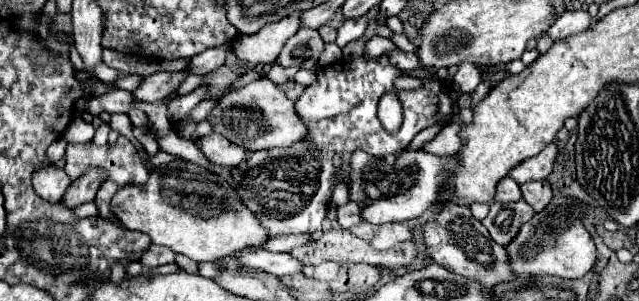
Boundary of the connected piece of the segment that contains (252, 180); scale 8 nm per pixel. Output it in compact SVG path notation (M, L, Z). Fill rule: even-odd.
M383 53L381 57L369 59L359 67L357 67L357 59L347 61L347 63L339 61L339 63L333 63L329 67L321 67L317 71L317 81L313 85L309 85L305 89L305 93L295 103L297 115L301 115L301 119L305 119L305 125L309 127L309 131L313 131L313 139L309 139L305 143L297 143L293 147L287 147L287 149L251 153L245 163L231 169L235 187L239 191L239 199L251 211L257 211L257 215L263 219L267 231L271 231L273 235L299 235L299 233L309 231L313 235L313 239L317 239L321 235L323 219L327 217L327 207L331 203L331 195L333 195L335 185L339 181L347 185L351 179L349 177L349 173L351 173L349 161L351 161L353 151L363 149L375 159L385 159L385 155L389 155L389 153L403 151L409 145L409 141L421 129L429 127L429 121L443 123L445 119L449 119L449 115L453 113L453 97L451 97L449 89L439 79L421 79L423 85L419 89L411 89L411 91L395 89L395 79L399 79L403 75L405 73L389 61L387 53ZM387 91L395 91L397 99L403 105L403 119L405 121L403 121L401 129L397 131L397 135L389 135L377 119L377 93L387 93ZM441 97L443 97L443 109L447 109L447 117L441 113ZM333 155L341 155L341 159L343 159L341 173L337 173L337 169L333 165Z

